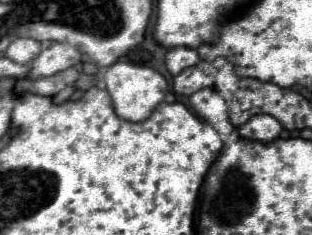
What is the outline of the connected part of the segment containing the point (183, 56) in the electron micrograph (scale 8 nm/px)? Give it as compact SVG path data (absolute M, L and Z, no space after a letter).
M179 46L179 48L171 48L165 56L165 66L167 70L177 76L181 70L185 68L191 68L199 62L199 54L195 48L185 48L185 46Z

